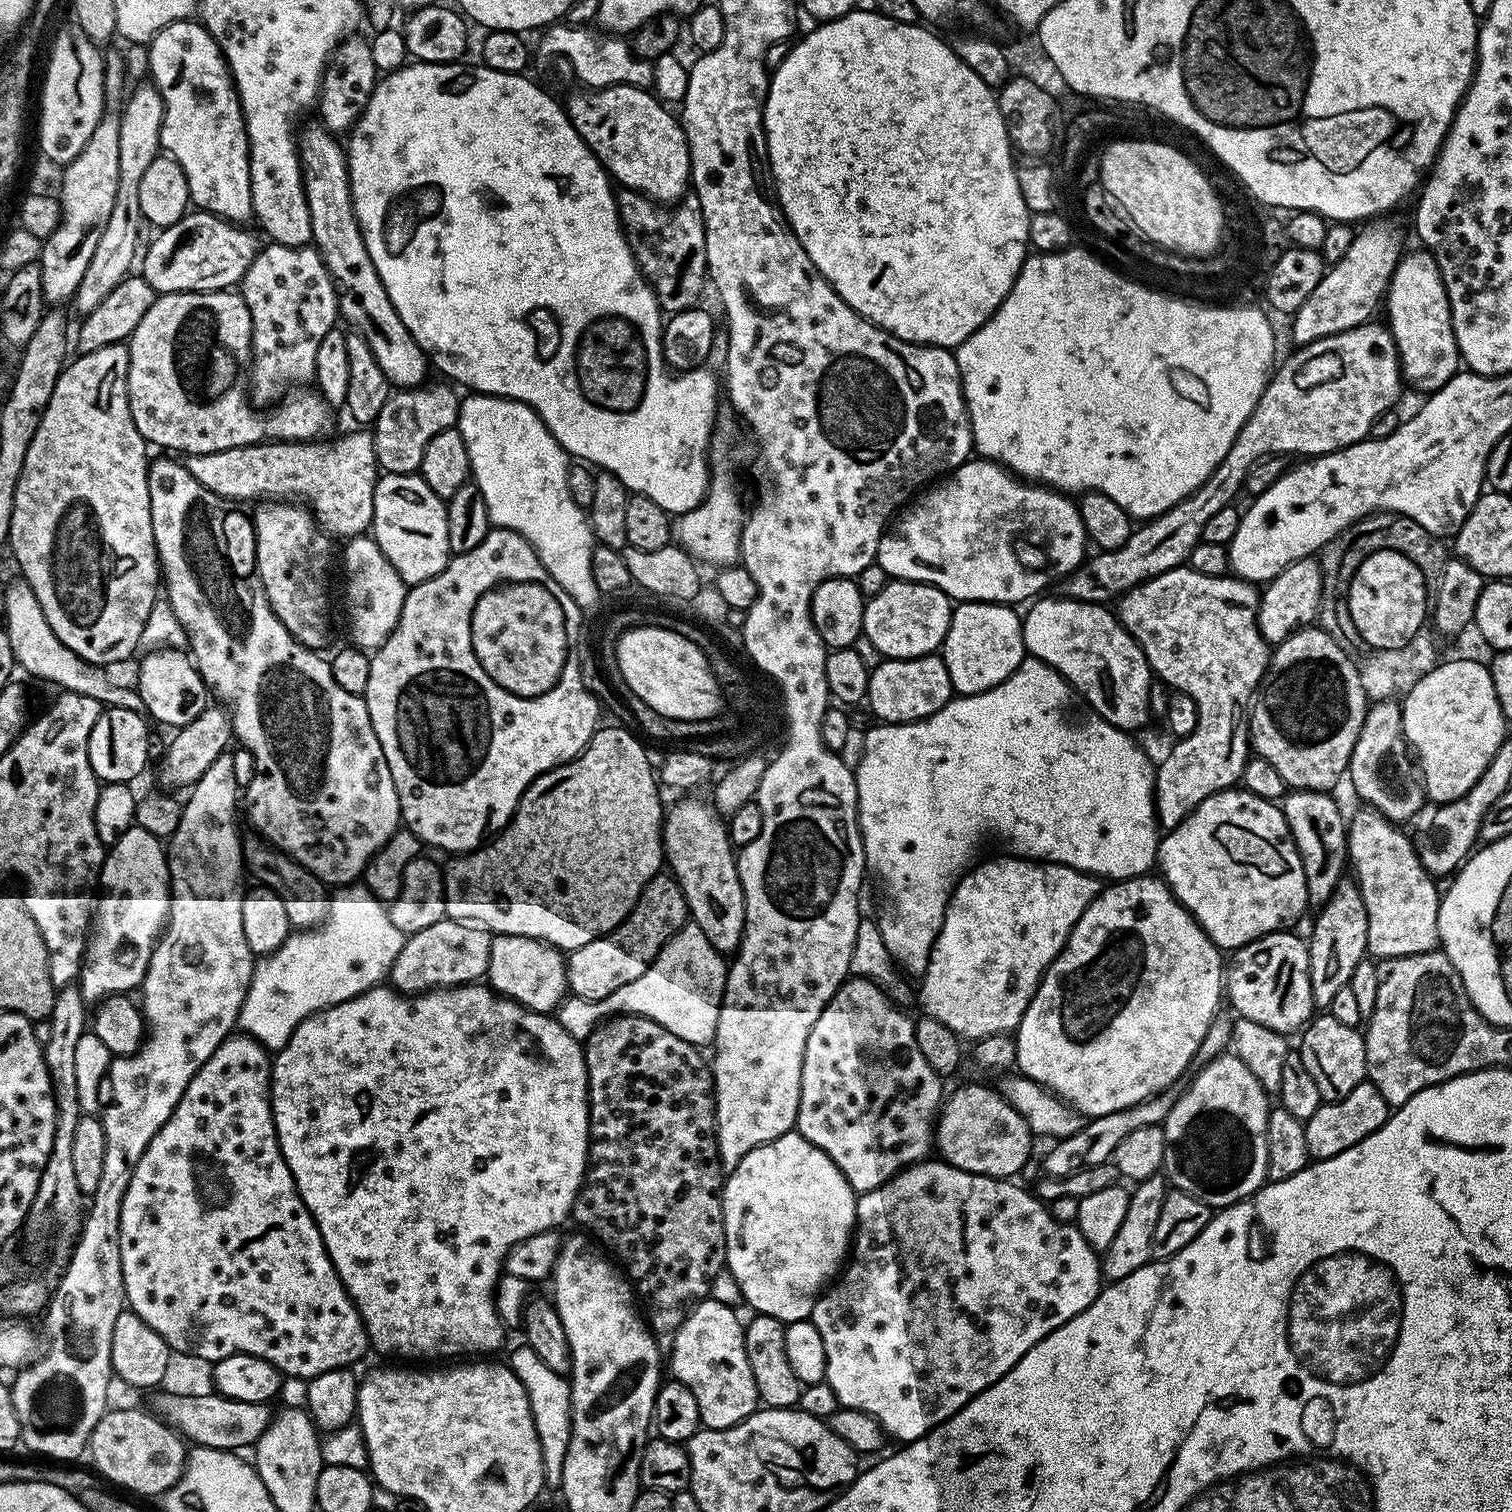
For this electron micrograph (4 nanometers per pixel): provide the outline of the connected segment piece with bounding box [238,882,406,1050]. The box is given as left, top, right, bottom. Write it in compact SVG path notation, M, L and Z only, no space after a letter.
M363 883L341 887L333 891L330 897L328 916L322 924L293 931L282 942L282 946L278 946L278 950L255 961L252 981L242 1002L238 1028L243 1035L253 1036L263 1048L284 1048L292 1031L312 1013L353 1000L367 988L377 987L383 981L380 979L383 976L385 979L391 973L394 958L398 958L398 950L402 950L406 933L390 922L387 907Z

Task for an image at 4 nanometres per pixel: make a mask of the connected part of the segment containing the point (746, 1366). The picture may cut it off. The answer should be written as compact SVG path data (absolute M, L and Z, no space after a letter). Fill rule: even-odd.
M711 1298L702 1300L682 1322L672 1343L671 1375L688 1387L690 1394L694 1394L694 1402L698 1402L700 1423L705 1428L729 1428L742 1422L758 1408L754 1374L750 1374L750 1362L746 1358L744 1324L736 1317L736 1311L730 1304L723 1304Z

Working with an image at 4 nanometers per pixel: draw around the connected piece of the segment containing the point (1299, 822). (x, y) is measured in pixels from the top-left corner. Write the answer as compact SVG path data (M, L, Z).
M1301 788L1289 791L1282 801L1282 811L1294 838L1294 846L1302 858L1309 905L1323 906L1334 894L1340 881L1345 879L1350 864L1348 824L1338 812L1332 795L1326 792L1307 792Z

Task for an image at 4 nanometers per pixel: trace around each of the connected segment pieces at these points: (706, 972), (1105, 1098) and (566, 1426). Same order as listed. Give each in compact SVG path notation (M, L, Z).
M689 922L666 942L650 970L646 970L638 982L630 982L602 999L590 1000L570 994L557 1009L557 1020L571 1037L581 1041L604 1019L614 1015L645 1016L686 1042L711 1045L716 1039L720 1003L728 977L729 965L726 960L724 964L724 960L725 957L710 946L710 938L702 934L700 927Z
M1145 874L1133 876L1130 880L1109 883L1100 895L1094 898L1094 902L1090 902L1082 918L1078 918L1074 930L1068 935L1064 949L1052 959L1051 966L1044 969L1034 998L1030 1006L1026 1006L1026 1014L1014 1033L1015 1067L1029 1080L1043 1084L1048 1091L1055 1092L1060 1099L1083 1112L1088 1118L1114 1114L1114 1110L1129 1108L1138 1102L1149 1100L1151 1096L1169 1091L1173 1087L1172 1083L1188 1067L1193 1067L1198 1046L1202 1046L1202 1038L1206 1038L1206 1030L1210 1030L1210 1026L1221 1011L1220 996L1222 1000L1222 993L1226 988L1226 964L1220 961L1220 956L1222 956L1221 949L1217 948L1216 943L1204 933L1195 916L1181 906L1180 901L1172 895L1171 888L1164 883L1163 879Z
M527 1346L513 1350L510 1367L522 1382L524 1389L528 1391L530 1410L542 1450L545 1485L549 1489L559 1489L562 1466L566 1462L566 1450L570 1446L570 1434L572 1433L571 1383L565 1377L554 1374L554 1370L550 1370L550 1366L546 1366L546 1362L542 1362L542 1358L538 1358L538 1354L534 1354L534 1350Z

